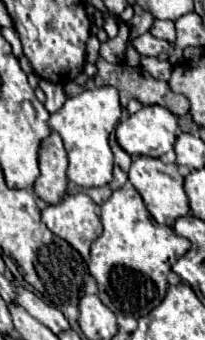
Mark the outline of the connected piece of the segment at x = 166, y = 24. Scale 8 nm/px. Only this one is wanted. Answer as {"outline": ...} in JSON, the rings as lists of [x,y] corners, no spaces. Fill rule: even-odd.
{"outline":[[[154,21],[152,27],[150,27],[150,33],[158,39],[166,39],[168,43],[174,45],[174,39],[176,39],[176,31],[174,31],[174,23],[172,21]]]}

